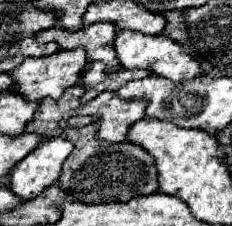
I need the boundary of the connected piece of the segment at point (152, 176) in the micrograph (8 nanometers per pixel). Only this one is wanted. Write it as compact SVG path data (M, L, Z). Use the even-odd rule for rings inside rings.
M85 126L85 128L75 128L75 130L65 130L67 140L73 142L75 150L73 154L65 160L65 166L61 170L61 178L57 184L77 202L85 204L101 204L101 202L127 202L135 196L145 196L157 192L157 170L155 170L155 160L141 150L135 144L129 142L119 142L111 144L105 140L99 140L95 136L97 126Z

